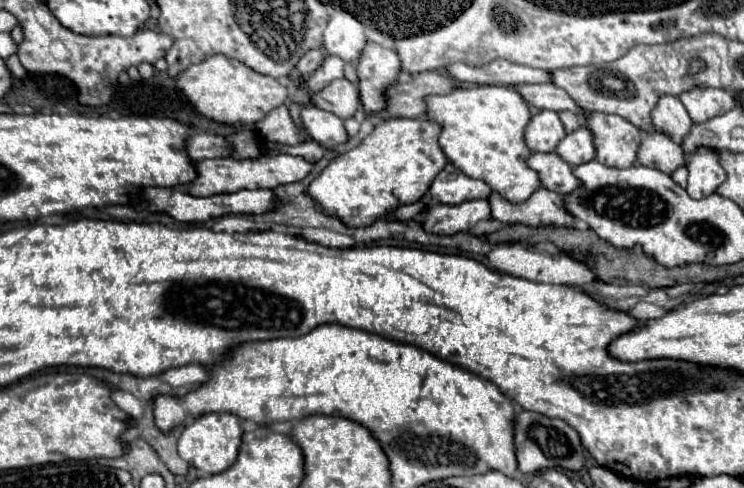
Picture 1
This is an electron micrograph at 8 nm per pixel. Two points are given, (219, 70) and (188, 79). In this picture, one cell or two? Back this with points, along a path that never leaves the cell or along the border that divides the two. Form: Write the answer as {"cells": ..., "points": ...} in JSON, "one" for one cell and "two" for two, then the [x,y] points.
{"cells":"one","points":[[212,76],[190,84]]}

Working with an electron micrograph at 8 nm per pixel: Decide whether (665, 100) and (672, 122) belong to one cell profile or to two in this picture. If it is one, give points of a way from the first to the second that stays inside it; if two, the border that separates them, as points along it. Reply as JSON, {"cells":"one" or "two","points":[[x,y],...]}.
{"cells":"one","points":[[665,112]]}

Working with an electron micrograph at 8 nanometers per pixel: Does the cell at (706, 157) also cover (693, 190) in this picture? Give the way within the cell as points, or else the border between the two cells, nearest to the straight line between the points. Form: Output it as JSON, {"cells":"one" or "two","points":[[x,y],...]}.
{"cells":"one","points":[[694,171]]}

